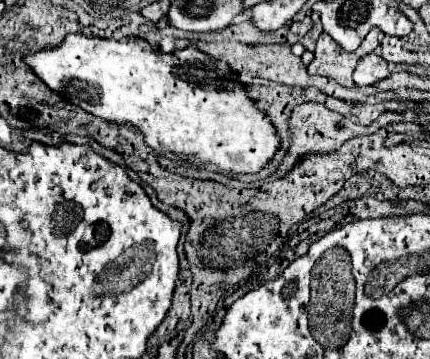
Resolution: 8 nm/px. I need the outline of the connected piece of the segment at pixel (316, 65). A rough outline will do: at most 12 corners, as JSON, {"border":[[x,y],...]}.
{"border":[[371,30],[351,54],[321,34],[309,74],[327,76],[353,88],[357,62],[379,44],[379,30]]}

